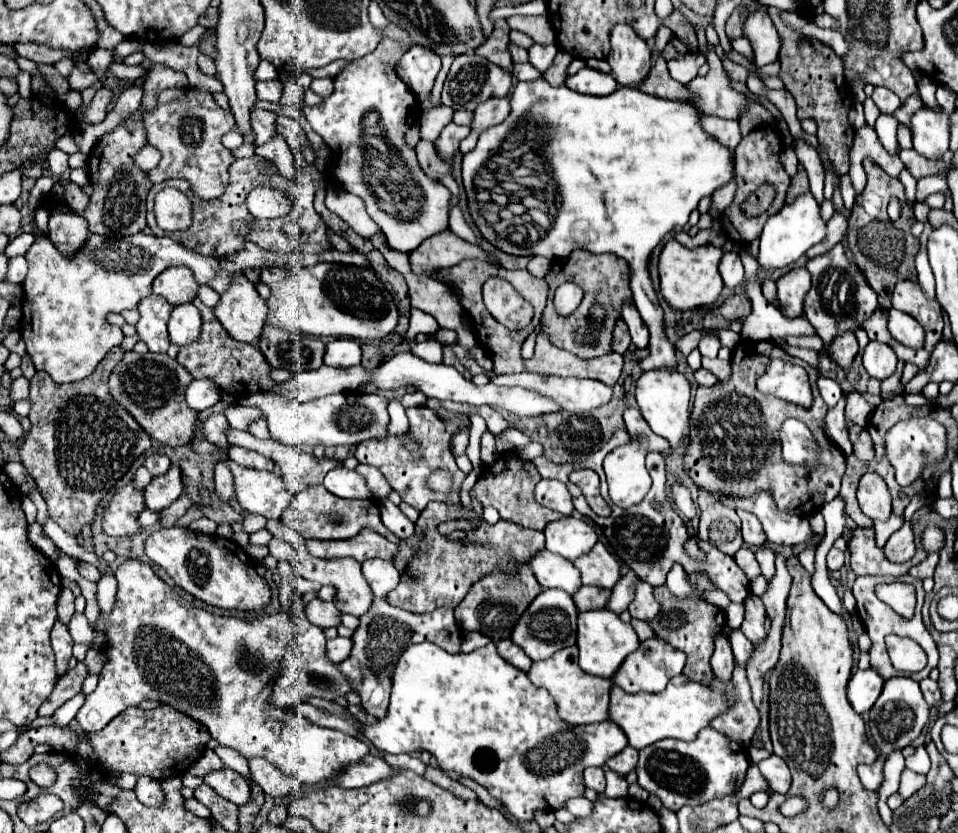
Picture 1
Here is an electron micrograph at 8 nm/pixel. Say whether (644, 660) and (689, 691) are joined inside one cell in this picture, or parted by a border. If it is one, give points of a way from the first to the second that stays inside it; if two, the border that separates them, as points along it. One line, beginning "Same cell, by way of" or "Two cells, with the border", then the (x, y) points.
Two cells, with the border (615, 685), (630, 694), (642, 692), (662, 693), (662, 690), (665, 690), (665, 687), (672, 678), (678, 677), (683, 673)

